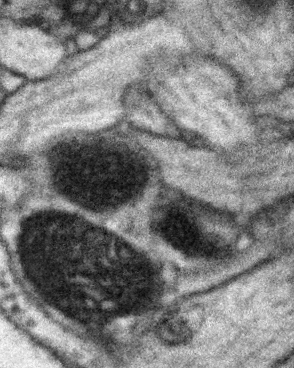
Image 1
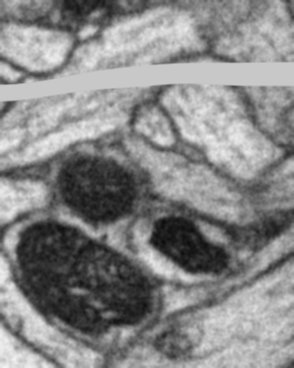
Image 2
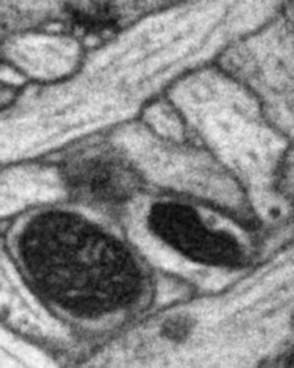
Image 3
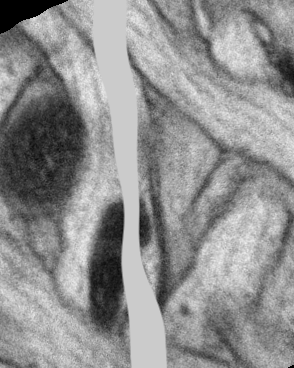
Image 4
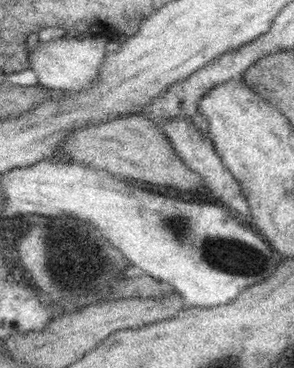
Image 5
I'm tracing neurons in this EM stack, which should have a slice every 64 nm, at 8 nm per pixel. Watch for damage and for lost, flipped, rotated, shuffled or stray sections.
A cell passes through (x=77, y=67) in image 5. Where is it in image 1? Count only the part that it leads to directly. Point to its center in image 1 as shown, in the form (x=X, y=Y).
(x=27, y=49)

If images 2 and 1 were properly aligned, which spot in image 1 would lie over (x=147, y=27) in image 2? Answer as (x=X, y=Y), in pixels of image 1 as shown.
(x=147, y=36)

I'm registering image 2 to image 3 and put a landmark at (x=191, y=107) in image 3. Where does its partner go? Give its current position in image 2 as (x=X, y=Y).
(x=191, y=120)

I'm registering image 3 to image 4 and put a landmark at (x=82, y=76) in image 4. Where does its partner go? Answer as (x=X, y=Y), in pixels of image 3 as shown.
(x=27, y=190)

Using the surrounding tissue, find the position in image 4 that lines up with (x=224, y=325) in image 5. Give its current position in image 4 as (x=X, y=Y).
(x=45, y=312)

